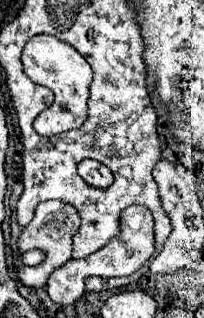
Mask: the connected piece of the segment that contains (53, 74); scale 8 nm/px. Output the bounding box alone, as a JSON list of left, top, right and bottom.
[22,34,92,136]

